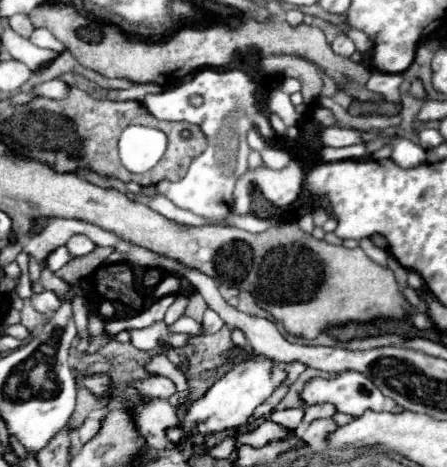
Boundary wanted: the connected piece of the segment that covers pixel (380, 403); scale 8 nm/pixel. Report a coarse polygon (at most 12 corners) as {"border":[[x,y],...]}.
{"border":[[361,372],[313,378],[301,394],[307,406],[331,402],[361,416],[385,410],[387,398]]}

